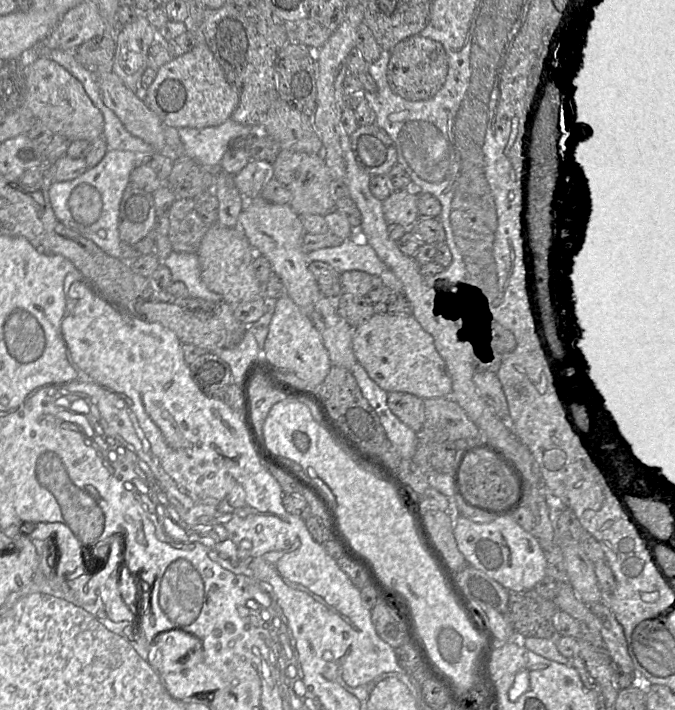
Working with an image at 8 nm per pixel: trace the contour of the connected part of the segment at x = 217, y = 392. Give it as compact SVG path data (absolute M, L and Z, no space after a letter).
M206 352L189 366L191 377L201 392L209 398L223 400L232 384L230 366L213 352Z

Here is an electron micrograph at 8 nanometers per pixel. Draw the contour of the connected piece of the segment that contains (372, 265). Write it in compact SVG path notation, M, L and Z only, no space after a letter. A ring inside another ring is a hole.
M359 232L345 239L335 247L326 247L306 253L308 264L312 261L323 261L330 264L339 273L358 270L372 276L380 276L387 268L375 250L362 238Z

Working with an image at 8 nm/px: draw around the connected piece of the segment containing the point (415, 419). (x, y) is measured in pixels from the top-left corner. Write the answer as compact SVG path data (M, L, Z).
M390 392L388 406L414 432L421 432L424 423L423 399L406 392Z

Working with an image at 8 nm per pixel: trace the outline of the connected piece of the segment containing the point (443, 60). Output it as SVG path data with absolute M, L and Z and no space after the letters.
M420 34L398 43L390 51L387 80L391 90L409 101L432 98L444 85L448 73L448 57L443 45Z

